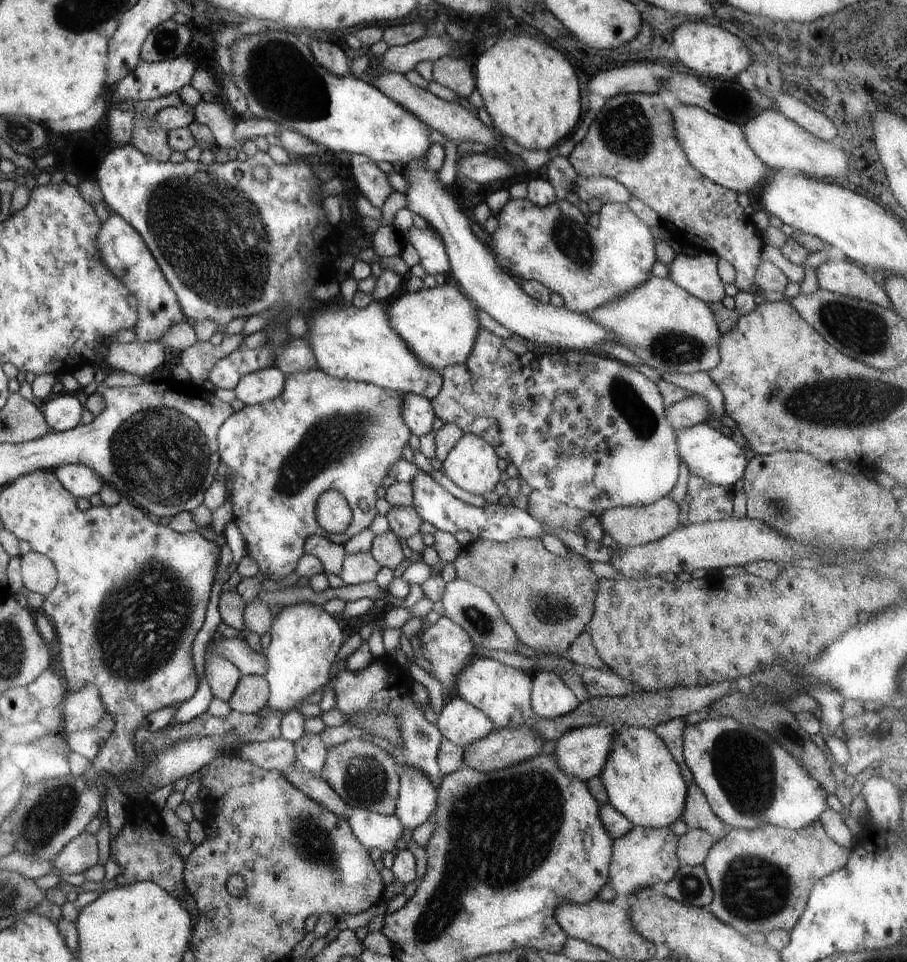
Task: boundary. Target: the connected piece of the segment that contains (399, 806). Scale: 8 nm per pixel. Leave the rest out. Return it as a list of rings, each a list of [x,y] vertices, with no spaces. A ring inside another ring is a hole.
[[[401,766],[395,816],[405,830],[413,830],[430,817],[437,804],[437,789],[411,766]]]

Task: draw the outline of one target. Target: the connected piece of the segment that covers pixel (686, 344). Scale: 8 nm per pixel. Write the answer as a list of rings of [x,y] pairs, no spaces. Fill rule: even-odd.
[[[651,276],[631,292],[595,306],[585,316],[617,336],[639,360],[660,375],[705,373],[719,362],[719,336],[715,316],[706,302],[695,298],[668,278]]]

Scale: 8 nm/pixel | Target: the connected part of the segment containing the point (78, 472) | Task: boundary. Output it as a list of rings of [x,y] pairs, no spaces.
[[[64,464],[52,471],[61,486],[75,499],[88,499],[89,496],[97,494],[104,484],[99,474],[95,474],[91,468],[83,464]]]

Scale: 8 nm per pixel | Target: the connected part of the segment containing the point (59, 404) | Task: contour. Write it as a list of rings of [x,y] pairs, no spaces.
[[[60,391],[60,395],[43,404],[47,428],[51,431],[66,431],[79,424],[83,405],[74,393]]]

